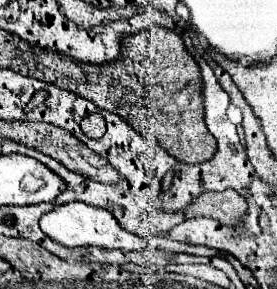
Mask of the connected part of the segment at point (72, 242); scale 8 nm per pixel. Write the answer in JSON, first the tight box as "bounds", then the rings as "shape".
{"bounds":[40,202,152,250],"shape":[[[68,202],[62,206],[54,206],[54,210],[46,212],[40,218],[40,230],[46,236],[50,236],[54,242],[68,246],[68,248],[100,246],[100,248],[120,248],[120,250],[144,250],[152,246],[150,240],[144,240],[144,238],[138,238],[126,232],[108,210],[86,206],[82,202]]]}

